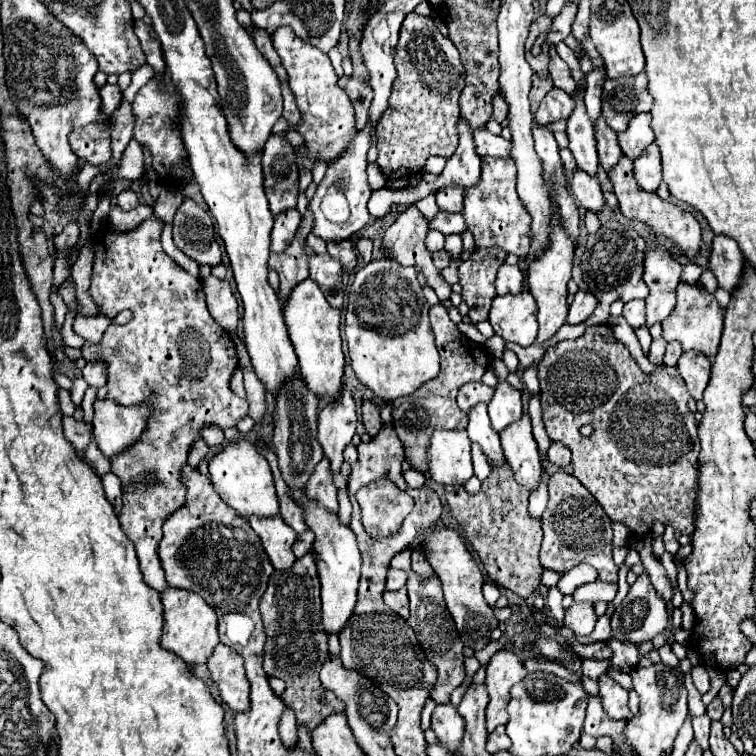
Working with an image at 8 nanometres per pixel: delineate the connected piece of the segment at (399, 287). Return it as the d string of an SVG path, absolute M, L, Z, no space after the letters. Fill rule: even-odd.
M391 258L371 260L365 268L355 274L349 286L347 306L345 306L345 336L351 358L351 368L359 382L365 384L379 402L393 402L401 396L413 394L419 386L433 380L439 374L439 352L435 346L435 336L429 324L429 304L423 296L423 286L417 278L415 268L401 266Z

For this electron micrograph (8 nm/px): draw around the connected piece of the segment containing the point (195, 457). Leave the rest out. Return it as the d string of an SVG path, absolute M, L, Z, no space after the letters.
M195 440L195 442L191 444L189 456L187 456L187 464L191 464L193 468L197 468L197 466L199 466L199 462L205 458L207 450L209 450L209 446L207 446L203 440Z

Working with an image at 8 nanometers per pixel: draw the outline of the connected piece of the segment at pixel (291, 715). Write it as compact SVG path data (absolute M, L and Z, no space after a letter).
M285 706L283 716L279 720L279 732L281 732L281 742L285 746L297 744L297 720L295 720L295 712L289 706Z

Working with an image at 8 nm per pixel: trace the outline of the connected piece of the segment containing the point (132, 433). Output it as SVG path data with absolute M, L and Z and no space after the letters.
M97 398L93 402L93 408L93 436L107 458L129 448L141 438L151 412L151 408L145 404L125 408L109 398Z

